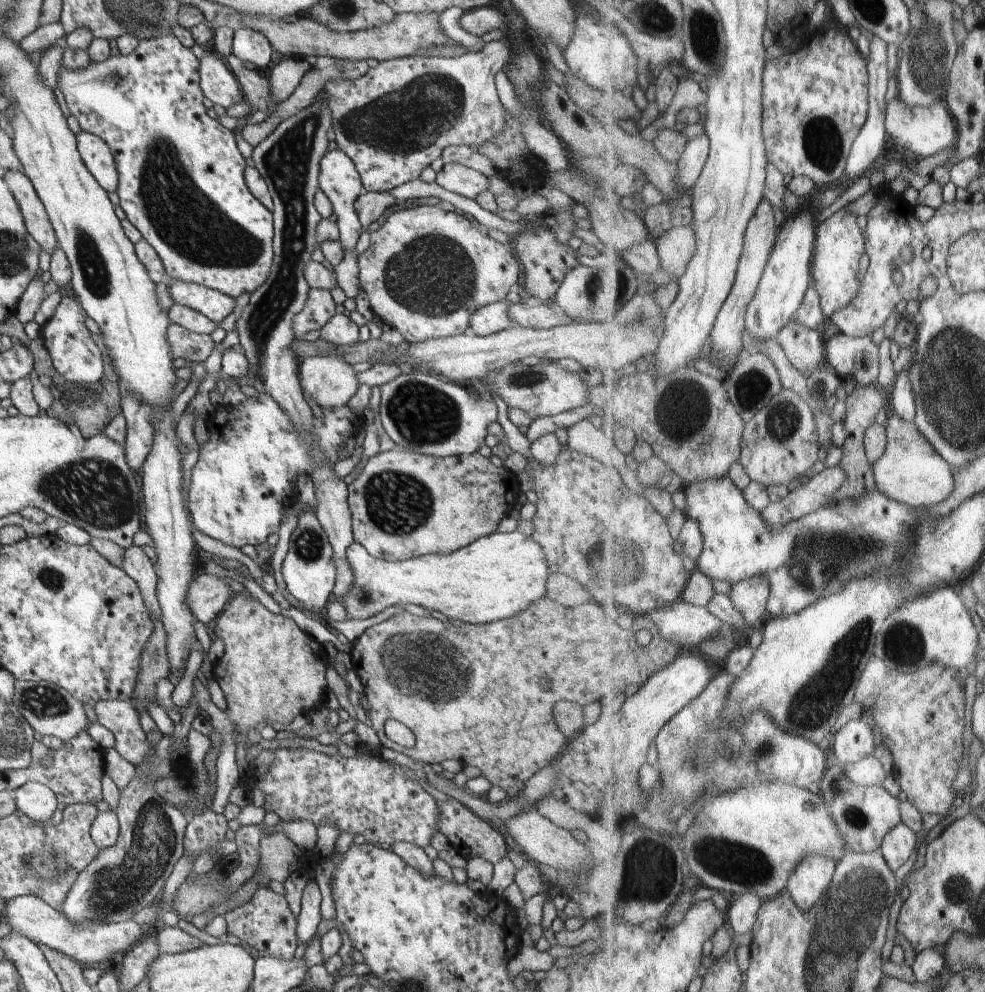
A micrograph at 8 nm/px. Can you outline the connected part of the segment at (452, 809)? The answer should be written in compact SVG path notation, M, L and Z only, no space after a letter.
M456 799L436 800L436 804L439 810L437 822L439 831L449 839L453 848L460 850L460 854L466 859L480 857L494 866L507 856L508 848L504 836L492 823L484 821Z

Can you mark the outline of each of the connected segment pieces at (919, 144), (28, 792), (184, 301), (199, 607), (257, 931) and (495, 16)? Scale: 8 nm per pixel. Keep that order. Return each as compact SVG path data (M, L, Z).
M900 95L896 96L889 102L887 127L890 139L896 142L899 151L910 149L924 157L938 154L946 148L956 147L961 138L960 124L947 101L940 101L931 107L912 106Z
M26 783L11 791L16 808L36 823L50 823L57 797L42 783Z
M170 280L169 292L174 303L194 309L217 325L234 310L235 298L196 283Z
M204 573L191 580L185 600L196 620L209 625L214 623L233 594L220 577Z
M268 886L260 887L253 894L250 901L243 905L239 904L239 906L235 909L226 911L222 915L227 922L227 934L225 936L232 934L232 936L240 938L242 945L250 948L256 948L259 958L276 957L277 959L282 959L284 961L294 959L294 954L296 954L296 948L298 948L299 943L297 937L297 918L290 910L288 901L284 895L277 894Z
M490 5L465 12L460 18L460 26L477 37L484 36L491 30L502 32L507 25L506 16L500 14L495 8L491 8Z

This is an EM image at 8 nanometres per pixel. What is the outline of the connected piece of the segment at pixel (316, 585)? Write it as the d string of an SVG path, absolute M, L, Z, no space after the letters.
M304 506L297 516L298 526L291 533L288 553L282 562L281 571L289 593L304 604L308 615L320 617L325 613L328 600L333 599L337 570L332 545L315 511L310 506Z

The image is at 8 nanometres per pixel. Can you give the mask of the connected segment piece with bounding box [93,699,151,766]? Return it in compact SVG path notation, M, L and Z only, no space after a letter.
M125 700L100 701L94 705L96 720L114 734L114 748L134 766L143 762L151 752L145 730L141 727L140 712Z

